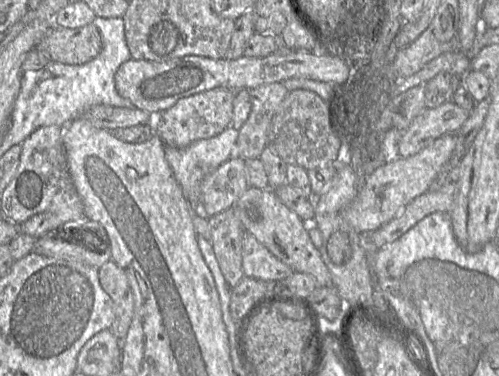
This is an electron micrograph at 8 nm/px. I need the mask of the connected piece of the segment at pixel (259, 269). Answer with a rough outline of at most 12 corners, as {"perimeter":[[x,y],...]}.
{"perimeter":[[248,231],[242,238],[245,276],[265,282],[293,273]]}

